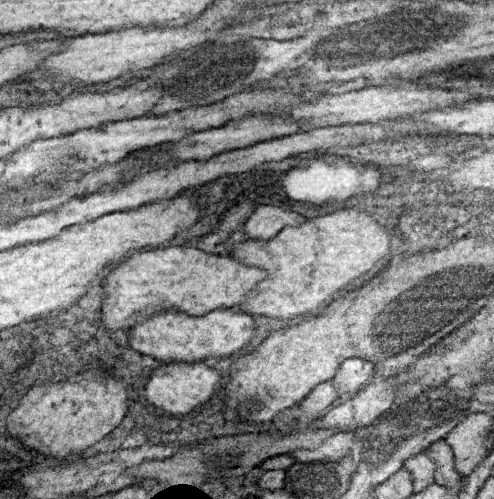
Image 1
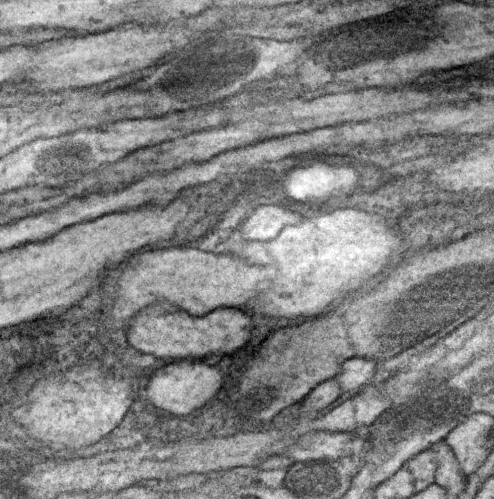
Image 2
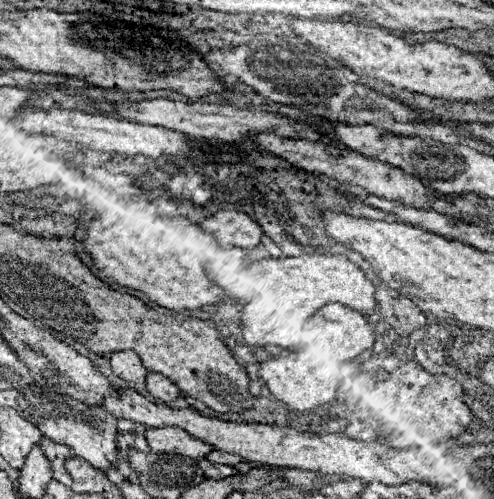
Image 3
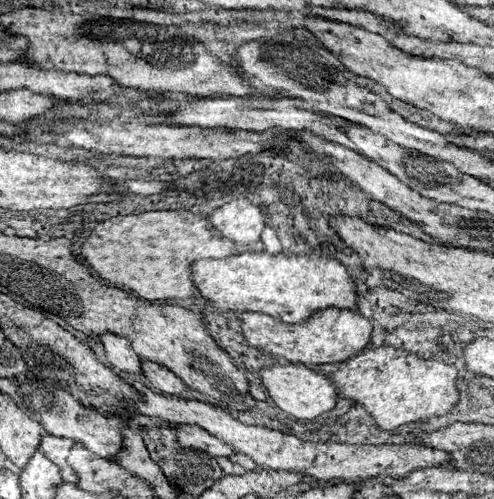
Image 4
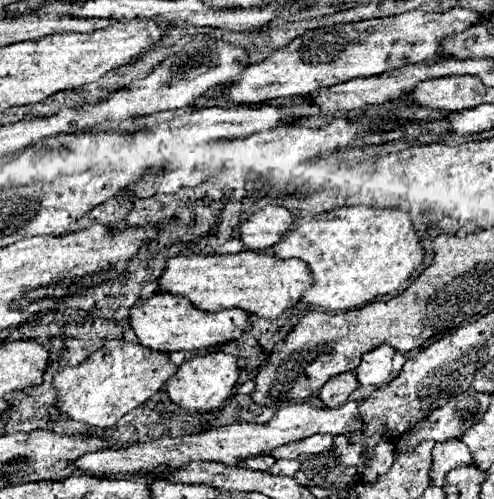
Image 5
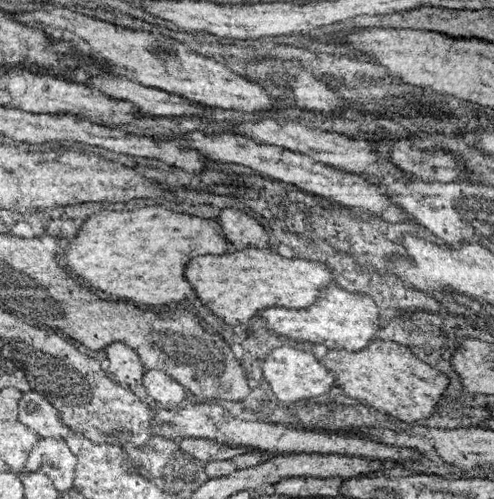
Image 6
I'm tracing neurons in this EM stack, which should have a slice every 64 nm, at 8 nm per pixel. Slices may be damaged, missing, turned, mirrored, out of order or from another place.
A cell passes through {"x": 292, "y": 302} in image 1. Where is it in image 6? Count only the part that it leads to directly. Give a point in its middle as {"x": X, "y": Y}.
{"x": 139, "y": 254}

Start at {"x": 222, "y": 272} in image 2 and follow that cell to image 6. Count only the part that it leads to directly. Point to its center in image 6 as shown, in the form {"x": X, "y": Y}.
{"x": 236, "y": 287}

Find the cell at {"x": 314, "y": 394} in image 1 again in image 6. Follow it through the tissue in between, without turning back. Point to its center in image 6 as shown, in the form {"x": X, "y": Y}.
{"x": 158, "y": 386}

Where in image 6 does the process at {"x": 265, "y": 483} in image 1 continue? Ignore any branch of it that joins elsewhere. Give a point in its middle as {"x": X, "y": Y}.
{"x": 218, "y": 469}

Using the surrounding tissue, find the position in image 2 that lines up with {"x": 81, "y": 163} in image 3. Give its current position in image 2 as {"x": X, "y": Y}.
{"x": 417, "y": 157}

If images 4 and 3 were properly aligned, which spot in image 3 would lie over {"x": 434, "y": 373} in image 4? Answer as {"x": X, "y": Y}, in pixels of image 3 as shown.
{"x": 437, "y": 386}

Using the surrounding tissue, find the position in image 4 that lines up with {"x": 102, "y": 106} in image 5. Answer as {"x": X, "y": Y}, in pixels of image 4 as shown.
{"x": 385, "y": 117}

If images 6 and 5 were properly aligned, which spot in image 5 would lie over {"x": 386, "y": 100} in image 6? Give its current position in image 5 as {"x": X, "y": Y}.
{"x": 97, "y": 100}

